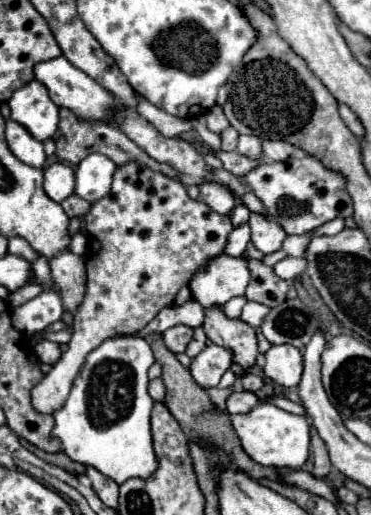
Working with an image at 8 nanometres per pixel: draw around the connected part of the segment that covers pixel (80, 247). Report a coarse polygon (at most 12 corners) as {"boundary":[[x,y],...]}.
{"boundary":[[87,235],[71,237],[71,251],[87,253]]}

